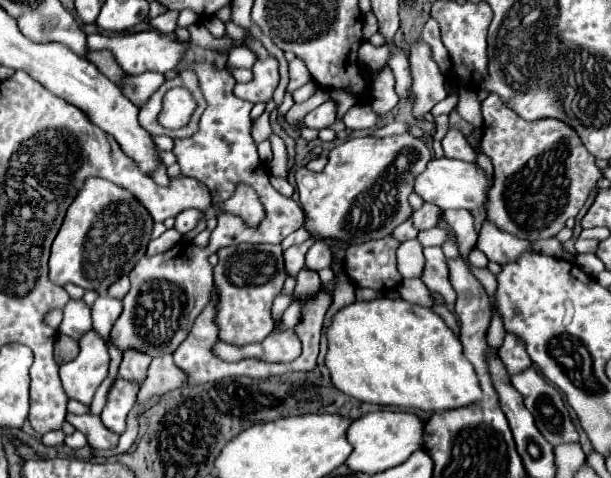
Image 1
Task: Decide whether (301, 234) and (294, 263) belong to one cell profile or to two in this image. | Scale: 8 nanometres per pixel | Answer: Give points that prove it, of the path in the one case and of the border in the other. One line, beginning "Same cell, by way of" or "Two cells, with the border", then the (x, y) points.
Two cells, with the border (283, 250), (287, 250), (288, 248), (290, 248), (290, 246), (293, 245), (303, 244), (306, 240), (309, 240), (311, 237)

